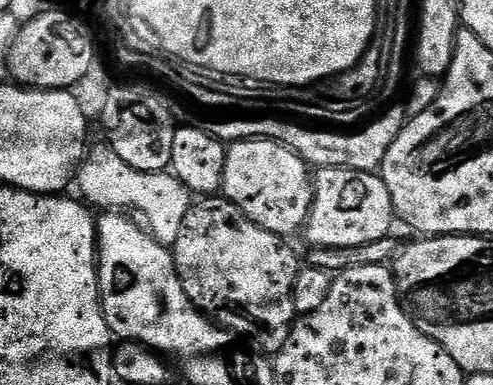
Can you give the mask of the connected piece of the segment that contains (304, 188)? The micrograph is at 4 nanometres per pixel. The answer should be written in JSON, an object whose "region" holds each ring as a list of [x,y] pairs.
{"region":[[[242,139],[227,146],[221,194],[235,203],[256,225],[277,235],[290,237],[293,231],[301,232],[310,218],[310,206],[314,203],[312,171],[291,147],[271,139]]]}

